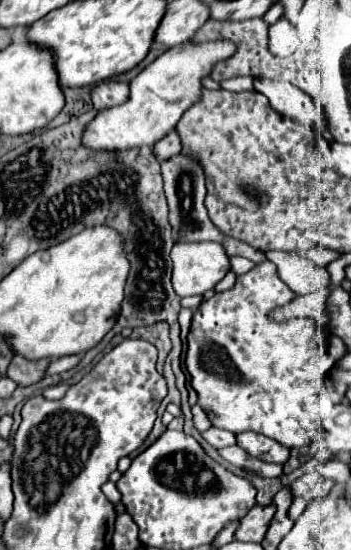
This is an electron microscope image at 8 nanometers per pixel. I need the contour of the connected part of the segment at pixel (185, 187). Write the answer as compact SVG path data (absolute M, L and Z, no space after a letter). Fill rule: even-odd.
M179 153L179 155L175 155L175 157L161 163L161 173L163 173L163 181L165 181L165 197L169 201L169 221L171 221L173 227L179 227L181 241L217 241L227 249L229 255L241 255L241 257L247 257L255 263L265 261L265 253L253 249L251 245L247 245L243 241L225 237L209 221L207 209L203 205L203 199L205 199L205 173L203 173L203 167L199 165L199 161L195 157L187 157L187 155Z

